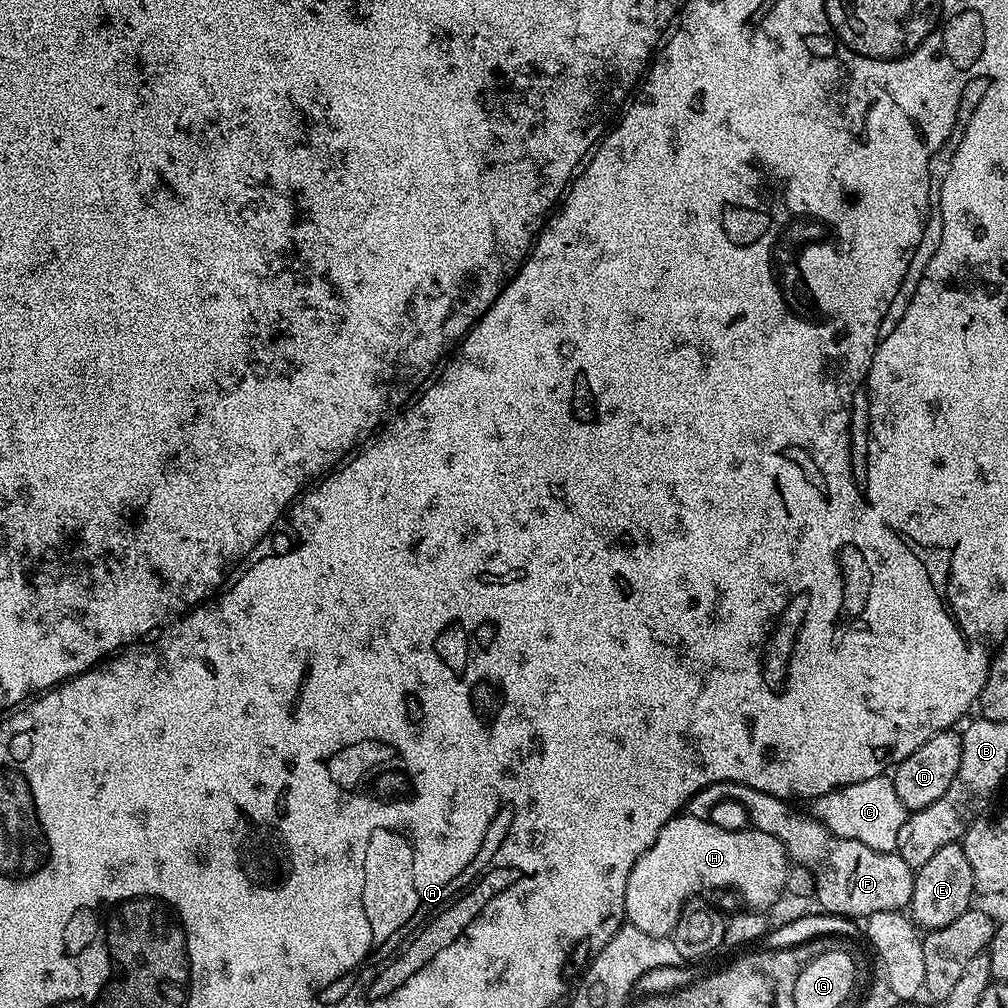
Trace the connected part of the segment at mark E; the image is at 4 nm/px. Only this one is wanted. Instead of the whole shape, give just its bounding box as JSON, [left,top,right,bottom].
[910,843,976,930]

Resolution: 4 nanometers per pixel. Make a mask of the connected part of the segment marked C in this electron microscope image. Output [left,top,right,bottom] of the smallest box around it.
[811,775,909,852]

